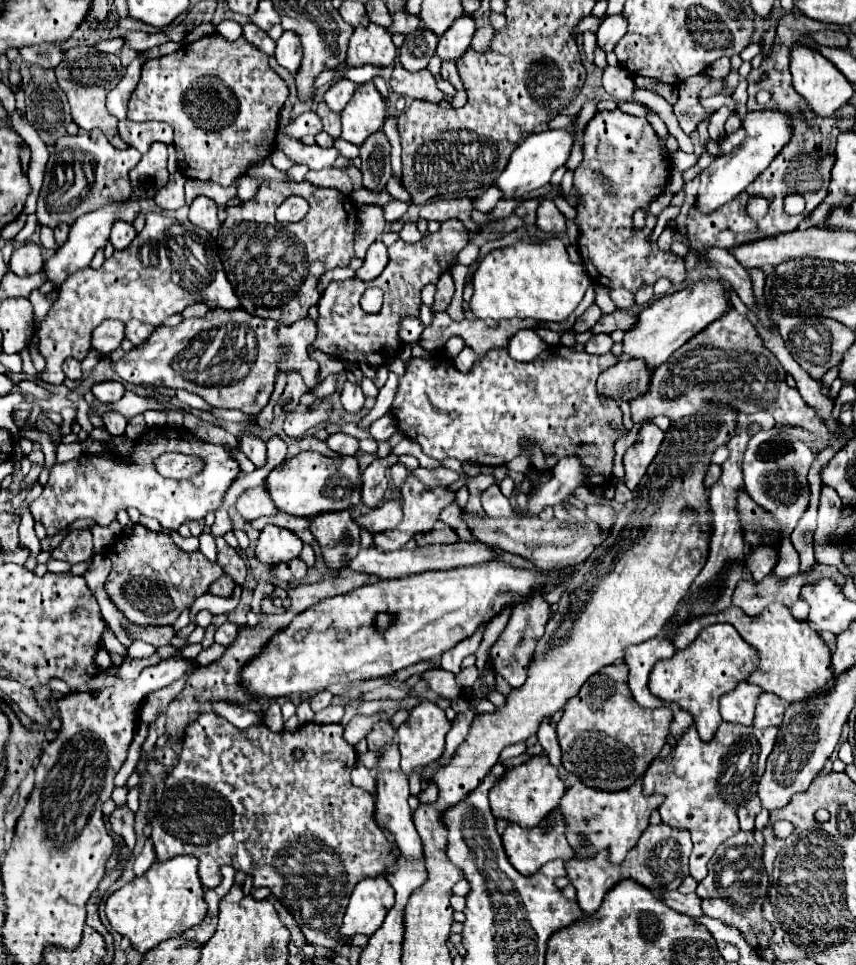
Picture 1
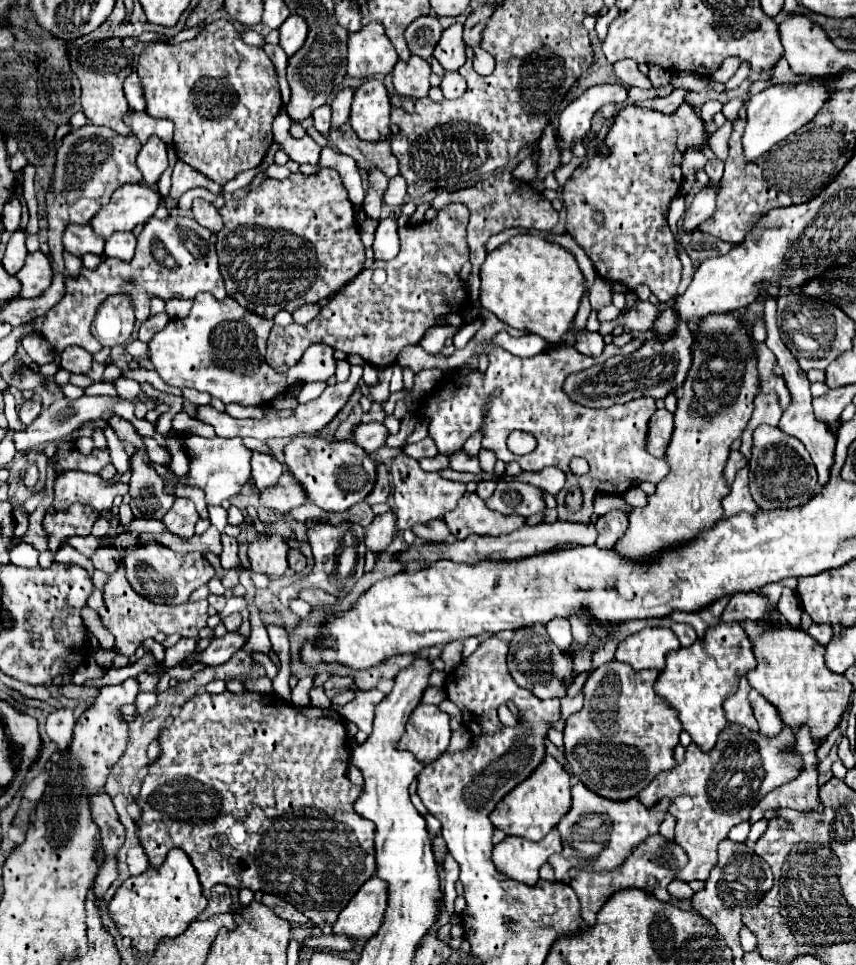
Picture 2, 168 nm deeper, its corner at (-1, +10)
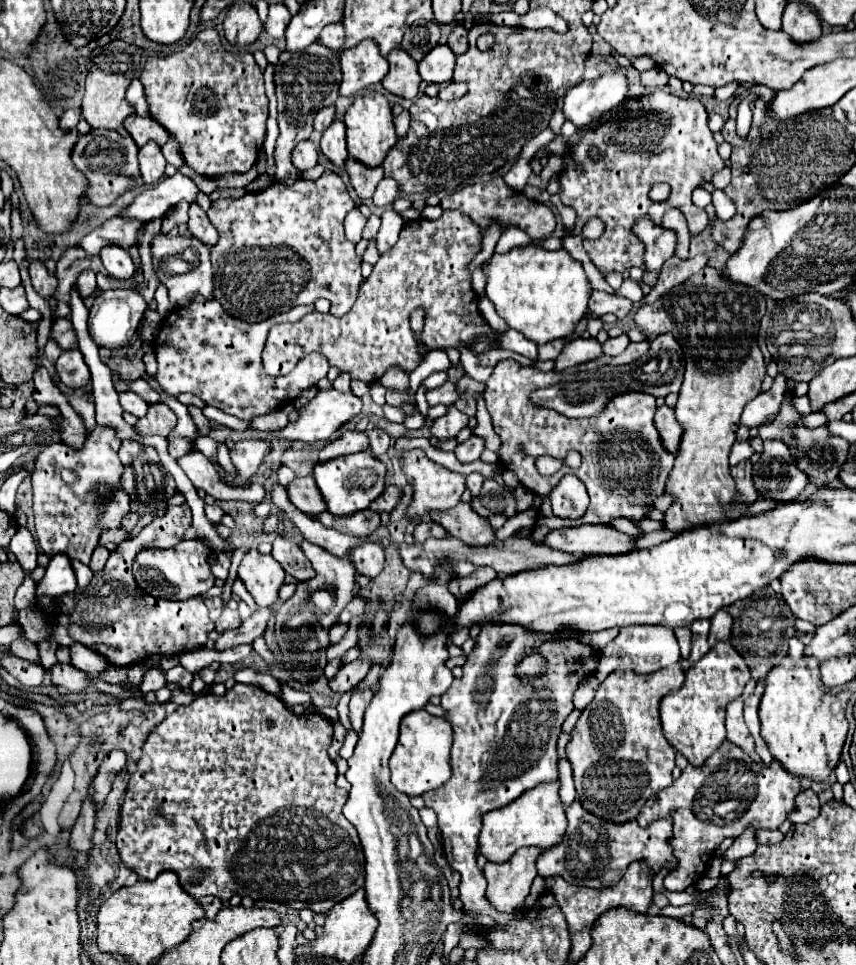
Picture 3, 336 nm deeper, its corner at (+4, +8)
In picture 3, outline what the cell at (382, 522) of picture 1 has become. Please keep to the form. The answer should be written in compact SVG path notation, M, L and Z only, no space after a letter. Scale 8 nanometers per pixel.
M366 540L364 544L360 544L352 550L350 556L356 564L358 574L364 574L368 578L376 578L384 568L384 546L374 540Z

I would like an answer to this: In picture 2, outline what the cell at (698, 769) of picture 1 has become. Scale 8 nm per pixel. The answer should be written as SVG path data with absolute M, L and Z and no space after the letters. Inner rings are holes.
M731 724L719 734L719 740L711 752L701 752L695 744L691 744L685 750L685 762L681 766L677 766L671 772L661 772L659 778L655 778L655 782L651 782L643 790L643 794L639 794L639 802L647 804L647 806L655 806L661 798L671 798L669 812L677 820L675 840L679 842L679 846L683 846L683 850L689 856L687 866L683 870L679 870L675 880L683 880L683 882L707 880L711 868L717 862L717 844L723 838L727 838L729 830L733 826L737 826L739 822L749 820L751 808L757 806L765 794L795 780L801 774L803 760L797 754L793 754L795 744L797 744L797 738L793 736L793 730L787 726L779 732L779 736L765 738L761 732L751 732L739 724ZM785 750L789 750L789 758L785 758L785 754L783 754Z

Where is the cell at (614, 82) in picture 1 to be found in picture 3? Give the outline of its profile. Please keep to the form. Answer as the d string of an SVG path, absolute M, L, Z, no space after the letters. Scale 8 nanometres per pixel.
M654 66L652 70L642 72L640 82L642 82L642 86L646 86L646 88L650 88L650 90L662 88L662 86L666 86L666 82L668 82L668 74L666 74L664 70L660 70L660 68Z

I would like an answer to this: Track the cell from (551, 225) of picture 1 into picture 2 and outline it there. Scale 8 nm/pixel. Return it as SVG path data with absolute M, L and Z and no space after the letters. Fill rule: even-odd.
M507 170L493 174L493 176L477 182L471 188L457 190L457 192L441 192L433 200L433 208L439 211L442 207L453 204L453 202L461 202L471 210L469 238L467 238L467 244L469 244L469 250L471 250L471 264L473 264L471 276L467 280L469 298L479 298L479 270L481 270L481 264L485 262L485 256L487 256L485 254L485 242L489 240L489 236L499 234L499 232L513 228L513 226L549 232L557 224L557 212L553 210L551 202L547 198L543 198L541 194L537 194L529 182L513 178L513 174L507 172ZM533 194L537 196L535 200L533 200Z

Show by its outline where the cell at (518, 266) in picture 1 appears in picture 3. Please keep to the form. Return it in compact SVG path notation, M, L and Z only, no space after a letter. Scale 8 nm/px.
M516 246L506 254L494 254L482 264L486 274L486 298L494 304L498 316L514 330L522 332L528 340L536 344L546 344L556 338L564 338L574 332L576 322L586 314L586 304L590 298L590 284L582 270L582 264L566 250L544 250L540 246Z

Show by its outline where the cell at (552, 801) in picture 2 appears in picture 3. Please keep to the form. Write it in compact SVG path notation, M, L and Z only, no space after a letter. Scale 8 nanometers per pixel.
M544 782L532 790L526 790L520 798L484 814L484 828L480 832L480 852L492 862L506 862L522 846L550 848L562 840L566 832L566 814L564 804L558 794L560 782Z

